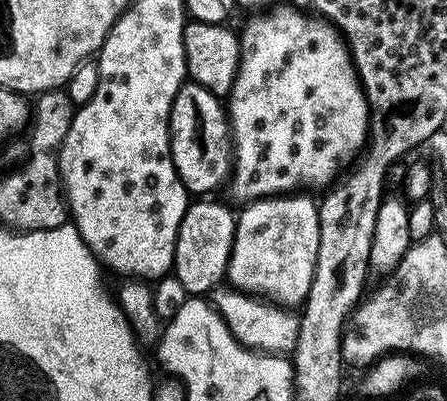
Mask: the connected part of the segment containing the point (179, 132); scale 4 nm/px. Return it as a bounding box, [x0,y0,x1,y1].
[169,81,233,197]

